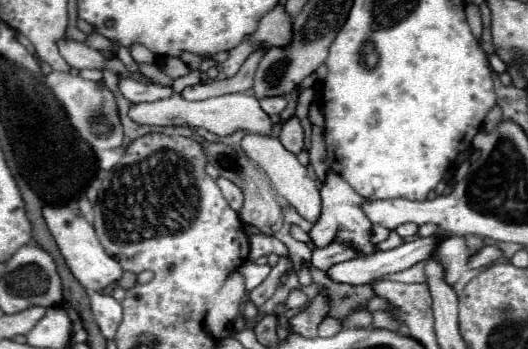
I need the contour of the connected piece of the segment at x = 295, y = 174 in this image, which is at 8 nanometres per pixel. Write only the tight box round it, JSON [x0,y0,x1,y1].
[241,134,321,222]

